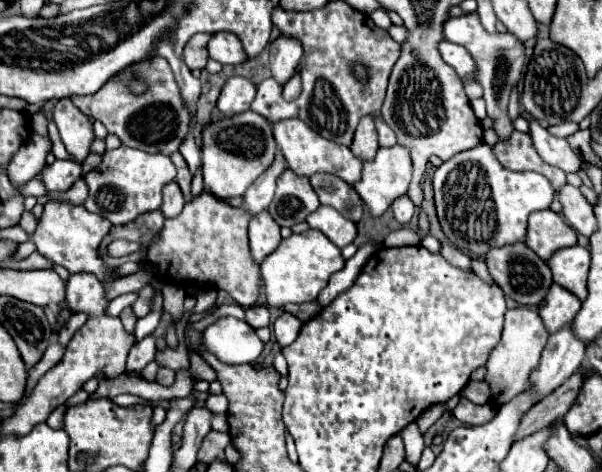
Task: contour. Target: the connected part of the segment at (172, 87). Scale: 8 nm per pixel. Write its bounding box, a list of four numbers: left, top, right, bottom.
[70,56,190,156]

